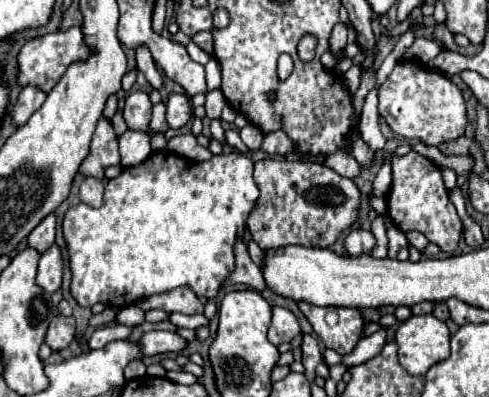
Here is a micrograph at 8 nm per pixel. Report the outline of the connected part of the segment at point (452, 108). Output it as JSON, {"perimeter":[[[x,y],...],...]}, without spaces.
{"perimeter":[[[401,60],[385,84],[381,84],[379,116],[395,134],[407,140],[421,140],[427,146],[437,146],[445,140],[457,140],[465,134],[467,126],[467,108],[461,90],[447,76],[431,72],[413,60]]]}

